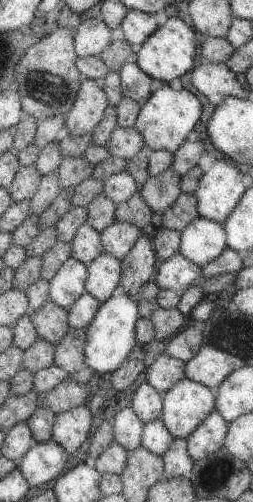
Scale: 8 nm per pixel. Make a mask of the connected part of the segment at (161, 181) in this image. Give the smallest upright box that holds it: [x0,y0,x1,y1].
[138,169,182,218]

